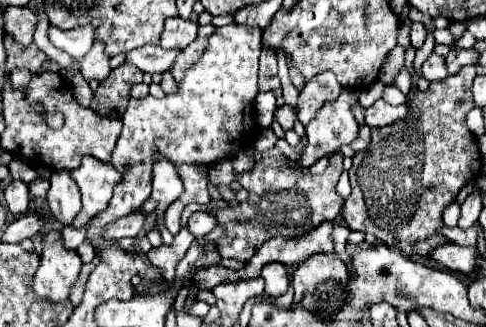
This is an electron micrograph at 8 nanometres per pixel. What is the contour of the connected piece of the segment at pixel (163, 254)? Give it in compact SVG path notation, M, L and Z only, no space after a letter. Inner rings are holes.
M187 226L181 228L181 232L173 238L171 246L161 246L161 248L151 248L147 252L147 258L151 264L155 264L157 268L163 270L165 280L169 282L169 289L173 289L173 278L175 278L175 266L183 260L183 256L187 254L189 246L193 244L195 236L189 232Z

